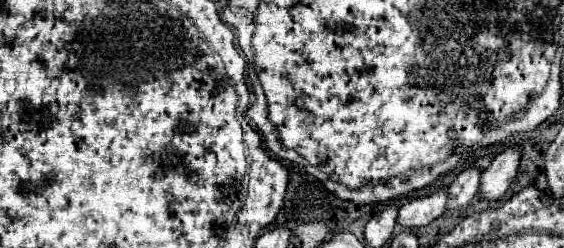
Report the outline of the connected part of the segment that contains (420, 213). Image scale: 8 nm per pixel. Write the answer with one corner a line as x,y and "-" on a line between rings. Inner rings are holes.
437,191
429,197
413,199
399,209
397,225
405,227
405,229
429,225
433,219
437,219
445,213
445,201
447,201
447,191

